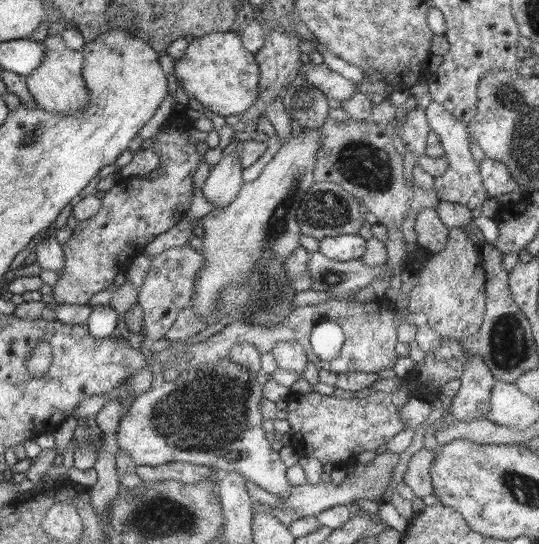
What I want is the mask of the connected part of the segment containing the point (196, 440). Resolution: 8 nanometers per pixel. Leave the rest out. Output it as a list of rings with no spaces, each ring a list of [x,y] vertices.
[[[229,357],[219,360],[216,364],[204,364],[199,368],[188,367],[180,375],[178,379],[174,381],[162,381],[153,385],[148,391],[138,395],[132,401],[132,404],[128,407],[128,410],[123,414],[120,419],[119,427],[116,433],[118,448],[125,450],[127,455],[135,462],[137,466],[160,466],[161,464],[168,464],[172,462],[188,462],[190,464],[200,464],[216,469],[221,473],[228,473],[230,471],[238,471],[244,478],[250,480],[256,486],[266,490],[266,492],[272,492],[279,497],[289,496],[293,486],[288,482],[286,478],[287,468],[280,459],[279,452],[276,452],[270,447],[271,441],[267,439],[267,434],[264,429],[262,429],[262,413],[260,411],[259,402],[263,398],[262,387],[264,385],[267,376],[262,372],[261,374],[250,374],[249,370],[245,370],[241,364],[236,364],[234,361],[230,360]]]

